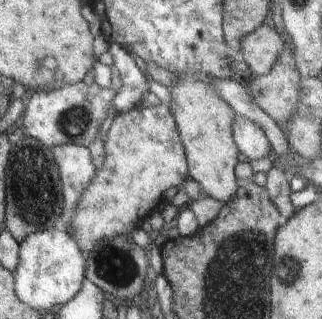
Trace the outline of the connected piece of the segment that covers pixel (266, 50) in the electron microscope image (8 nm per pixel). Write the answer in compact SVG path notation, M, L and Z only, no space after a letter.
M263 25L240 40L237 53L237 57L246 62L257 76L267 75L278 56L286 50L282 35L276 28Z

